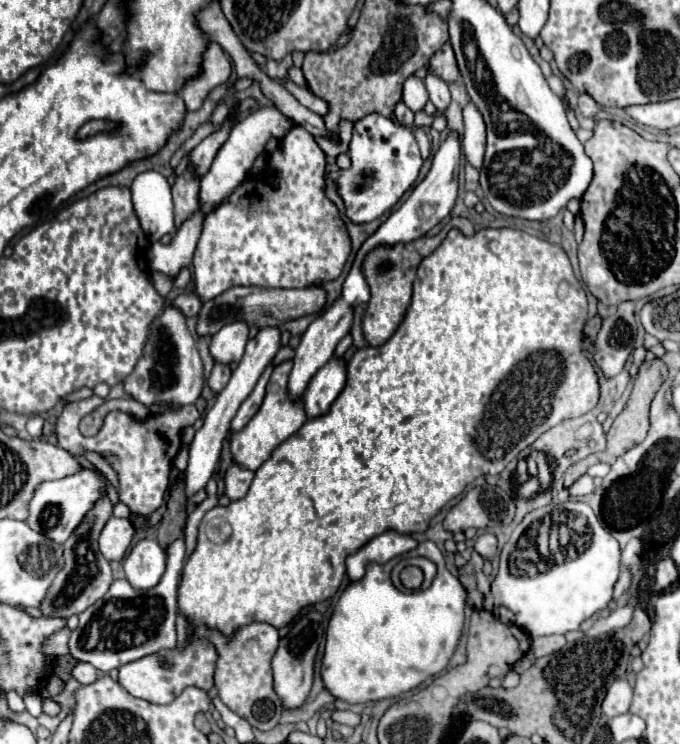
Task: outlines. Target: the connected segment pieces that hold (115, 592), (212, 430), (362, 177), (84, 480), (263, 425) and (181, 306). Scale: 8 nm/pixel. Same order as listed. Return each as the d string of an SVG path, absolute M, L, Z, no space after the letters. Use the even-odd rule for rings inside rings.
M184 538L176 540L166 554L166 572L158 586L150 590L134 590L128 580L114 580L104 598L80 614L80 624L70 638L70 654L76 660L88 662L100 672L110 672L112 668L120 668L160 650L176 648L178 576L184 566ZM102 618L106 620L104 624ZM82 632L86 632L88 638L84 648L80 648Z
M264 328L256 334L256 338L252 338L246 346L246 352L244 352L244 358L240 360L238 368L232 372L232 378L230 382L226 384L226 388L222 392L218 392L216 396L216 404L212 406L212 410L204 416L204 424L202 428L196 432L192 444L190 444L190 460L188 460L188 468L186 468L186 480L184 480L184 486L186 486L186 496L194 496L198 490L202 490L206 486L206 482L210 480L216 464L218 464L218 458L220 458L220 450L222 450L222 442L230 430L230 424L232 424L232 418L236 416L240 404L248 398L248 394L252 392L252 388L256 386L260 374L264 372L264 368L272 362L274 354L278 352L280 348L280 332L274 330L274 328Z
M368 114L356 122L348 154L352 158L352 168L332 174L332 180L340 186L346 214L356 224L372 222L374 218L390 210L416 182L418 170L422 166L412 128L402 128L400 124L380 114Z
M80 468L80 472L76 472L72 476L42 482L30 502L30 516L26 522L32 530L48 536L54 542L64 544L68 540L68 536L80 526L84 516L92 510L92 504L102 500L106 494L108 494L108 480L100 470Z
M282 362L274 368L272 376L270 376L270 382L266 386L266 398L260 406L260 410L256 412L256 416L242 428L242 432L238 434L232 434L232 460L236 464L240 464L242 468L248 468L248 470L258 470L260 464L264 460L270 458L272 450L284 442L286 438L290 438L294 432L298 432L306 420L306 414L304 414L304 408L302 408L302 402L292 402L288 400L286 396L286 380L288 380L288 374L292 370L292 362Z
M180 294L180 296L176 296L172 306L178 308L186 318L196 318L202 308L202 302L194 294Z

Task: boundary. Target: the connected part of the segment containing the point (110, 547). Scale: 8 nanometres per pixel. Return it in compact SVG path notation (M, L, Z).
M110 518L100 534L100 552L102 556L112 562L112 560L122 560L126 550L132 544L134 538L134 526L128 518Z

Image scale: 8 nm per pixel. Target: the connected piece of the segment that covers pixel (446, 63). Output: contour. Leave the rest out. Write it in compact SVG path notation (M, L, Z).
M448 42L444 44L444 48L440 48L440 52L436 52L436 56L432 56L432 60L428 62L428 72L436 72L436 76L440 76L446 84L456 82L460 78L456 58Z

